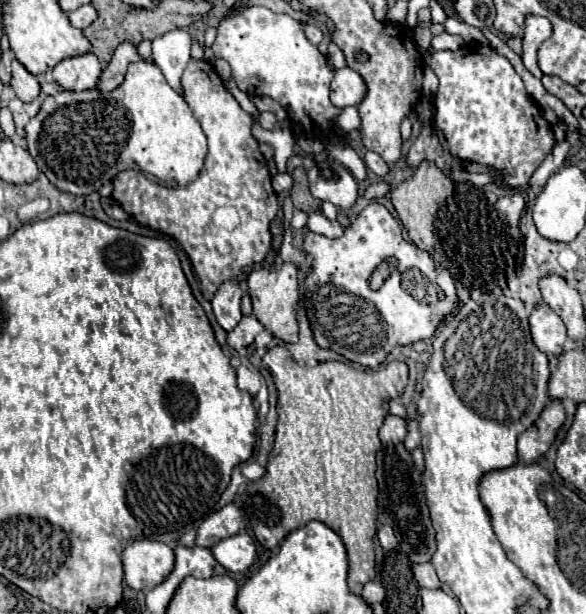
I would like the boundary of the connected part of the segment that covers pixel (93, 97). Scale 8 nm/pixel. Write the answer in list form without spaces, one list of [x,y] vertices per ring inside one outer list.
[[[153,60],[131,64],[123,84],[109,94],[101,94],[93,88],[85,92],[59,92],[47,96],[39,114],[25,126],[25,132],[29,154],[39,170],[43,170],[59,190],[75,196],[97,192],[103,184],[111,182],[121,170],[125,170],[121,164],[123,160],[133,160],[141,172],[153,176],[163,186],[187,186],[197,178],[207,154],[207,140],[197,118],[183,96],[167,84],[163,72]]]

